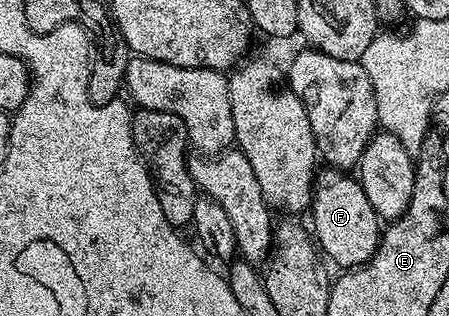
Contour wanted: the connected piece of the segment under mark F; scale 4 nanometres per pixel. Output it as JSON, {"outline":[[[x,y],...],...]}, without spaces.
{"outline":[[[324,167],[319,170],[318,177],[312,191],[310,229],[319,252],[327,260],[329,257],[330,260],[337,261],[341,265],[339,268],[344,271],[365,265],[380,248],[380,216],[374,211],[374,207],[370,207],[370,199],[366,199],[355,176],[345,175],[339,169]]]}

